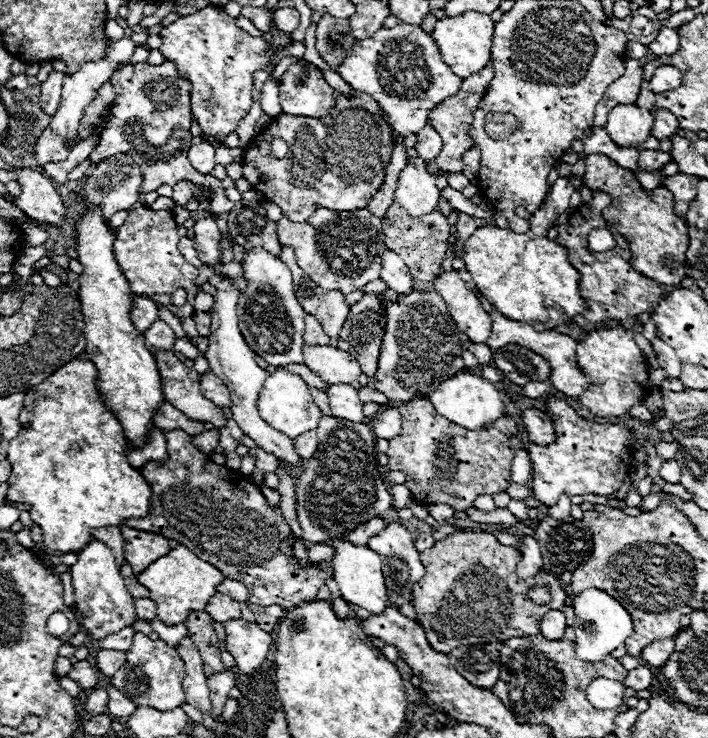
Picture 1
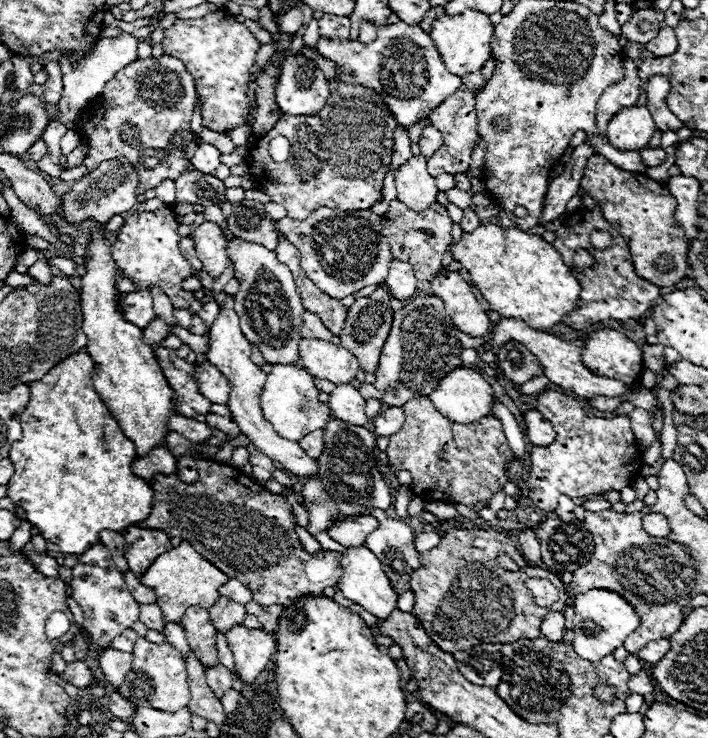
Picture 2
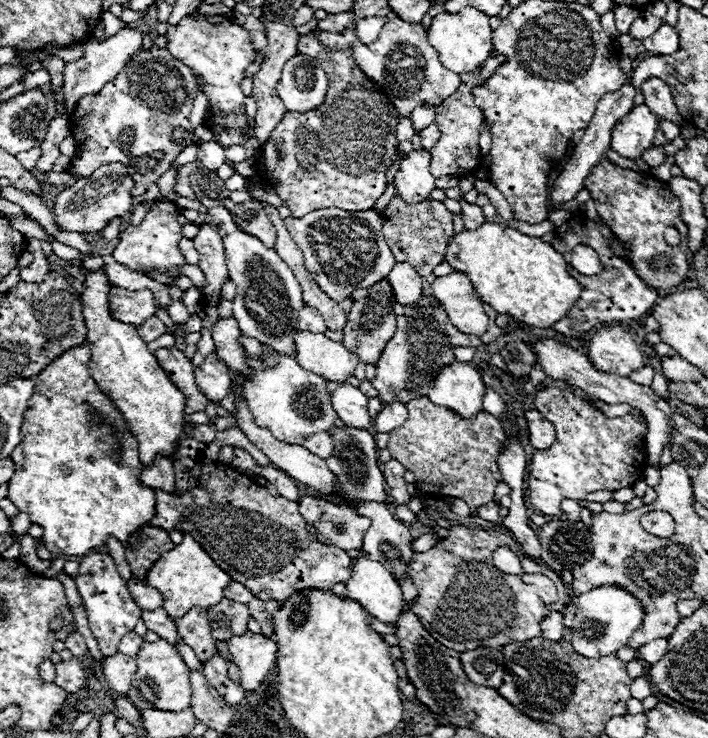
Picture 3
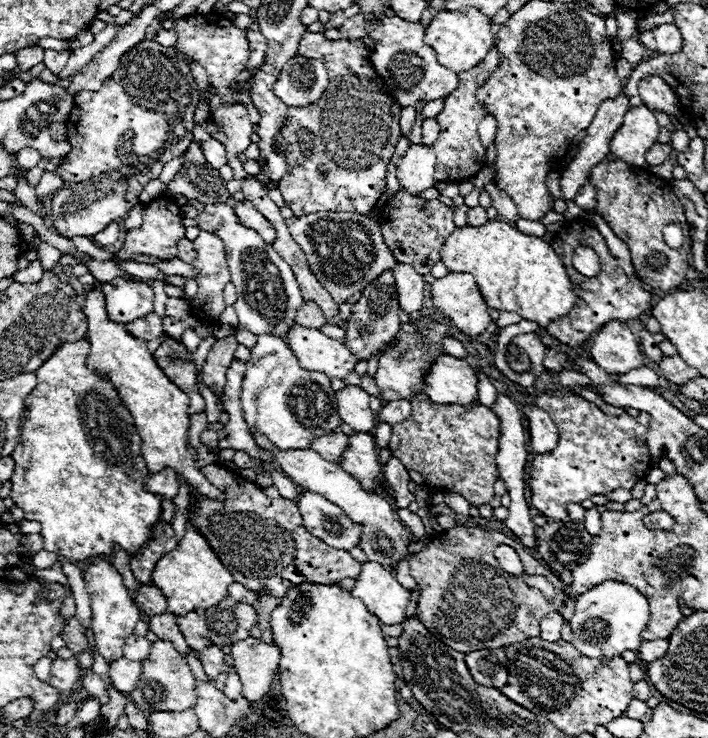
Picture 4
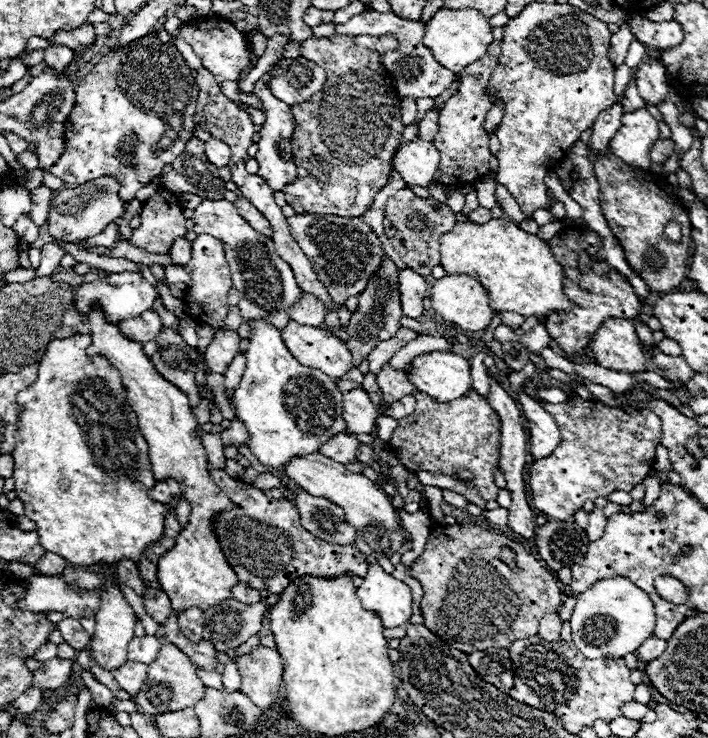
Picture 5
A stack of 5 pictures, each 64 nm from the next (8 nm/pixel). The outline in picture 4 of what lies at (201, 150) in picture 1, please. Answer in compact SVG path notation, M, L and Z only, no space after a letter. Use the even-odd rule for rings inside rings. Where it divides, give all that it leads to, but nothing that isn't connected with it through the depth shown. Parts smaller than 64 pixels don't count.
M214 138L202 142L202 154L204 154L206 162L208 162L212 168L220 168L220 166L226 164L226 150L224 150L224 146L222 146L218 140L214 140Z

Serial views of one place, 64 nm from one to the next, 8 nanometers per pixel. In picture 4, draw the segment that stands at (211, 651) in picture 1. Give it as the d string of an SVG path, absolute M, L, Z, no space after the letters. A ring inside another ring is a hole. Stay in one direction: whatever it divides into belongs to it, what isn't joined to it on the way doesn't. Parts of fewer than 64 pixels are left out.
M196 608L196 610L190 610L188 614L184 616L176 616L176 622L178 622L178 628L182 632L182 636L186 638L188 646L196 652L204 652L212 642L210 642L210 636L208 636L208 626L206 626L206 612Z

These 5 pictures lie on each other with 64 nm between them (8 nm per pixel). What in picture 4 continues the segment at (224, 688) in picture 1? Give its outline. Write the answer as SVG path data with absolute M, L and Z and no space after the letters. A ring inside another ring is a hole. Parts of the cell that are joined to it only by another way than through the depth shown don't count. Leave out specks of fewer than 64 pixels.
M212 646L208 650L204 650L202 654L196 654L200 658L200 662L204 664L204 672L210 680L216 680L222 672L226 672L226 664L224 664L224 652L218 646Z

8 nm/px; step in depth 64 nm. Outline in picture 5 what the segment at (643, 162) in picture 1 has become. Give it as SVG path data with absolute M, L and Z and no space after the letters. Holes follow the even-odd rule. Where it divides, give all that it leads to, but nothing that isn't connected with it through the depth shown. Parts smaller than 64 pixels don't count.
M658 140L658 144L654 144L654 148L650 148L650 162L652 164L662 164L672 152L674 152L674 142L672 140Z

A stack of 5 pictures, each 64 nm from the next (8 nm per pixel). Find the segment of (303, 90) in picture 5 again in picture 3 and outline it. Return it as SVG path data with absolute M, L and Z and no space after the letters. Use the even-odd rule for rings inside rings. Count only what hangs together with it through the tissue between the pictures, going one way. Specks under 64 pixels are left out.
M298 54L284 64L276 92L288 112L310 112L318 108L328 90L326 72L318 60Z

